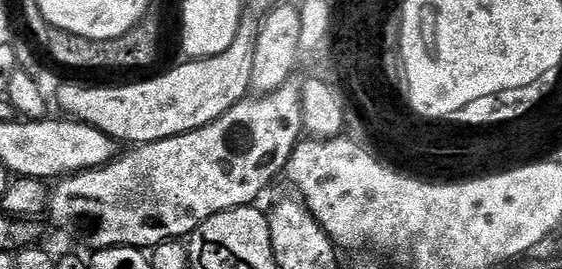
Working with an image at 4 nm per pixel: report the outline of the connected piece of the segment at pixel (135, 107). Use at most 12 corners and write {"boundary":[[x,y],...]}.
{"boundary":[[257,18],[155,79],[66,83],[69,118],[122,145],[215,123],[251,94]]}

